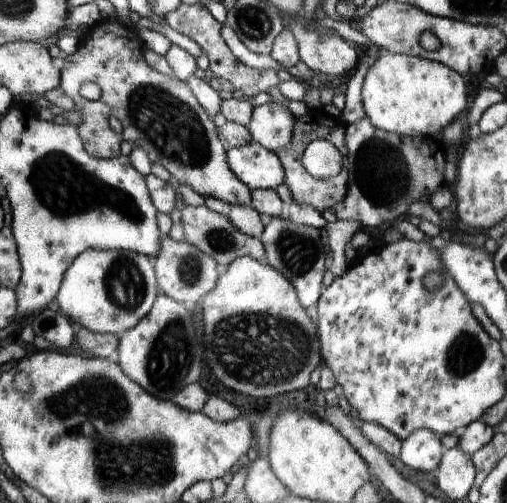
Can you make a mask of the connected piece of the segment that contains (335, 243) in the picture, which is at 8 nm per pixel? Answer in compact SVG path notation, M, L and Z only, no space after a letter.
M337 220L334 223L326 223L324 229L324 240L333 252L333 264L330 271L334 278L342 277L348 272L348 264L345 260L345 248L347 243L352 239L352 235L360 231L358 221Z

